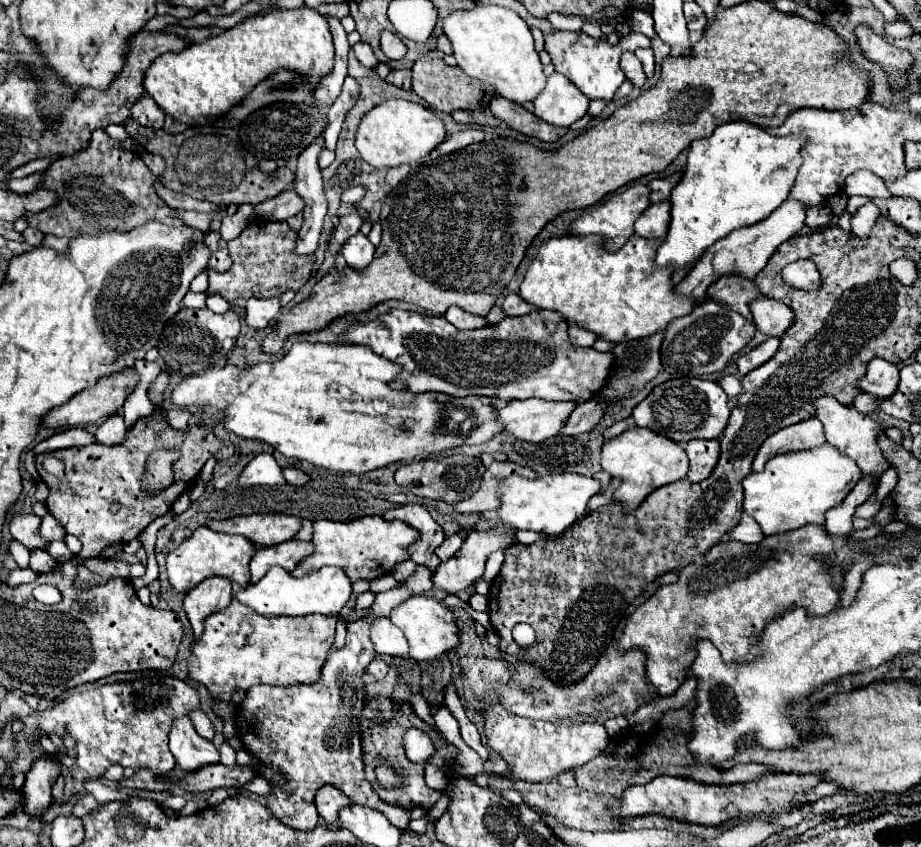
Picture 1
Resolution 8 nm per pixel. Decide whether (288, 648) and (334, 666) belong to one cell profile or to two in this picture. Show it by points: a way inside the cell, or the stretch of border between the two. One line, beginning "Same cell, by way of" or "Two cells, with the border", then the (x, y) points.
Two cells, with the border (246, 692), (255, 685), (286, 687), (301, 683), (316, 683), (320, 679), (323, 665), (330, 652)

